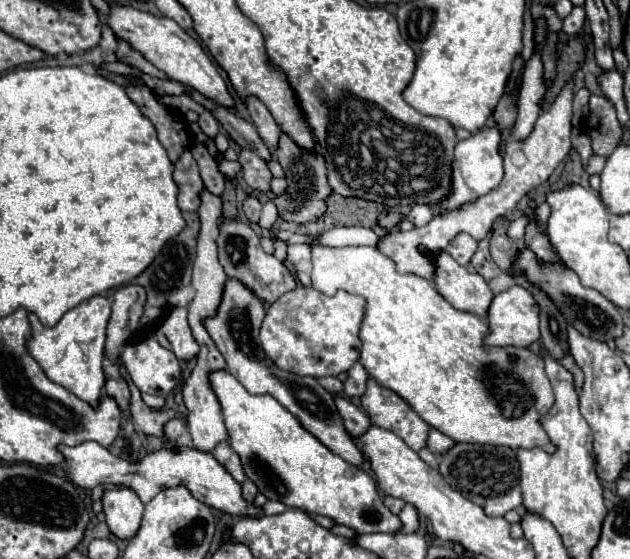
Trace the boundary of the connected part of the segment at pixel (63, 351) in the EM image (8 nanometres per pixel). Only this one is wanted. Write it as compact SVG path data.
M92 296L90 300L68 310L60 318L60 322L52 328L42 326L36 314L30 314L28 320L32 326L32 338L28 340L26 348L30 356L40 364L44 374L52 382L76 394L80 400L86 400L88 404L96 406L106 384L102 372L102 360L104 360L106 326L110 320L110 300L106 296Z

